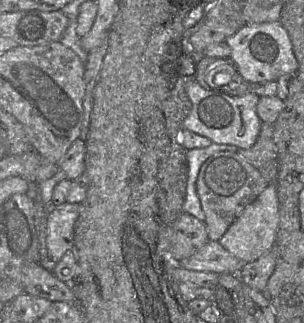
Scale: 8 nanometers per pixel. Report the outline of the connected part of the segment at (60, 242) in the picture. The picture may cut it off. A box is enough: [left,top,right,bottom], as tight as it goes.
[46,202,80,264]

